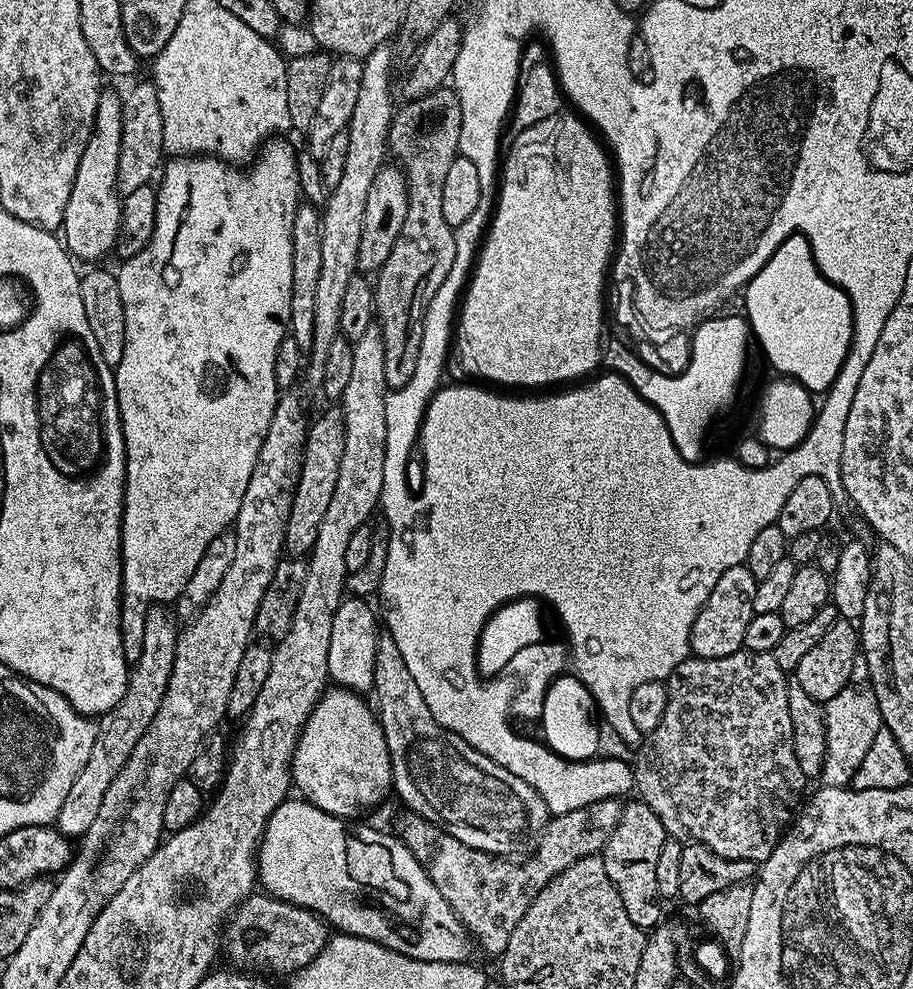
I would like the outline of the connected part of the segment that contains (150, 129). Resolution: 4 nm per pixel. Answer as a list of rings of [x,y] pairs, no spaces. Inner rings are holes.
[[[151,82],[136,84],[128,93],[123,93],[122,99],[124,101],[122,106],[122,154],[116,186],[121,193],[125,193],[138,190],[138,186],[143,184],[152,184],[154,177],[161,171],[166,153],[162,134],[162,114],[158,106],[158,90],[155,84]]]

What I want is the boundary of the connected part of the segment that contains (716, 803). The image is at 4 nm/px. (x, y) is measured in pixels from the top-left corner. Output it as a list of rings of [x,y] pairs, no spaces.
[[[747,650],[738,651],[717,660],[689,658],[682,661],[668,677],[666,681],[668,697],[666,710],[662,714],[662,722],[653,732],[647,733],[635,749],[637,752],[636,760],[634,759],[632,764],[632,779],[639,799],[646,804],[651,804],[654,814],[658,814],[664,831],[669,837],[681,842],[701,844],[714,850],[714,854],[722,854],[722,858],[753,862],[763,862],[766,858],[770,858],[770,854],[776,849],[776,844],[789,825],[793,823],[801,807],[802,797],[805,795],[804,785],[806,785],[805,776],[794,754],[794,731],[790,722],[787,684],[788,676],[778,666],[778,662],[774,662],[771,652],[749,652]]]

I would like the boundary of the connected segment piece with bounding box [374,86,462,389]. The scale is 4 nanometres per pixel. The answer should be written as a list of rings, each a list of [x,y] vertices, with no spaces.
[[[443,86],[426,93],[416,99],[409,99],[404,109],[397,111],[392,118],[388,131],[388,146],[391,155],[398,161],[399,167],[408,182],[408,209],[406,222],[402,222],[402,230],[398,234],[394,248],[385,264],[379,268],[374,280],[374,295],[376,307],[375,319],[378,321],[380,337],[384,339],[386,350],[386,382],[389,389],[401,388],[410,382],[414,375],[414,366],[418,366],[418,350],[422,346],[422,330],[424,315],[430,306],[430,298],[438,294],[438,286],[446,282],[446,274],[450,274],[450,266],[454,266],[457,233],[446,222],[442,215],[442,190],[446,187],[446,173],[454,163],[454,158],[460,150],[460,135],[462,134],[462,106],[458,102],[455,91]]]

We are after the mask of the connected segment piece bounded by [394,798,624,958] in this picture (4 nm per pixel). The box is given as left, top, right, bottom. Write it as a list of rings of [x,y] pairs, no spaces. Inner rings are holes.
[[[619,799],[599,800],[590,802],[590,806],[582,806],[578,810],[570,810],[561,816],[553,815],[543,832],[540,834],[534,854],[529,855],[529,860],[521,859],[517,862],[512,858],[492,856],[489,852],[474,850],[458,838],[446,834],[437,824],[432,824],[426,818],[417,816],[415,812],[405,811],[404,817],[396,824],[395,835],[418,858],[418,862],[428,872],[430,882],[438,886],[438,894],[446,898],[446,902],[454,910],[456,917],[464,923],[466,930],[472,936],[475,947],[480,948],[486,955],[499,958],[506,950],[506,942],[510,942],[510,934],[514,934],[514,926],[522,922],[522,914],[538,898],[538,894],[550,883],[557,872],[566,870],[575,860],[581,860],[583,856],[594,856],[603,853],[608,844],[610,834],[614,834],[614,826],[618,826],[618,818],[622,814],[624,804]]]

